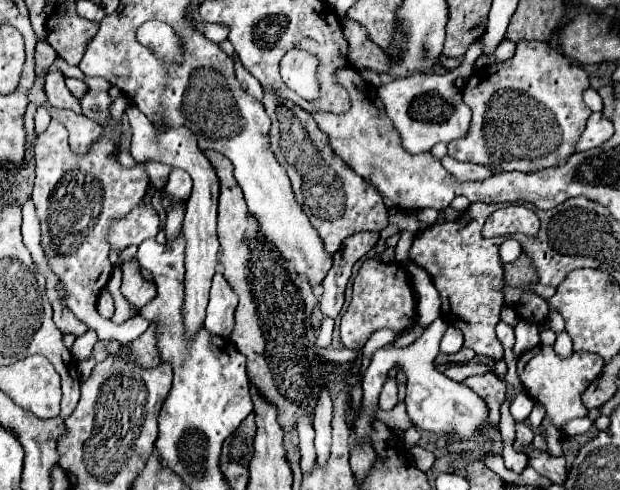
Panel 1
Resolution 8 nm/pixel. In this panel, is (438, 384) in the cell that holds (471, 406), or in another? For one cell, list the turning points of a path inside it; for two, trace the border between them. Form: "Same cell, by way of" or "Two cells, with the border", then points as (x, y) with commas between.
Same cell, by way of (455, 391)

